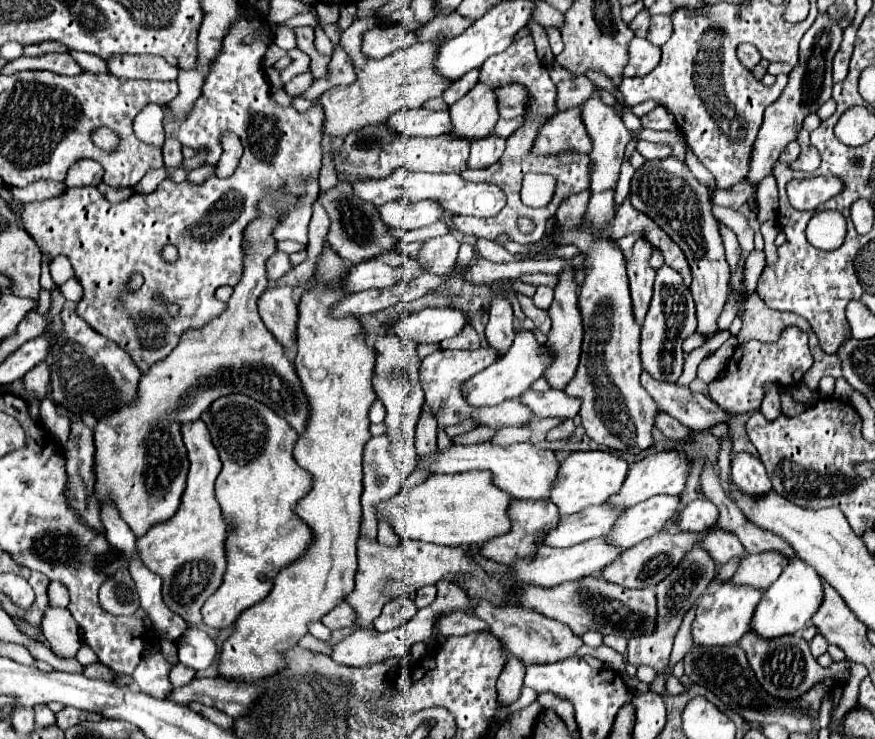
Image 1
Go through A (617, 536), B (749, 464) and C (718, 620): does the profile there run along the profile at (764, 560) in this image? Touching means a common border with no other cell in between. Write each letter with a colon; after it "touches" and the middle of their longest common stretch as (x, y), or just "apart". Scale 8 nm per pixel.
A: apart
B: apart
C: touches (748, 584)

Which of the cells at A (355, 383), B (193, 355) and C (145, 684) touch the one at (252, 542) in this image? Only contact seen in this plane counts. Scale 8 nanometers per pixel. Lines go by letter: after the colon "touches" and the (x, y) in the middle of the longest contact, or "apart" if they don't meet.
A: touches (301, 519)
B: touches (257, 401)
C: apart

